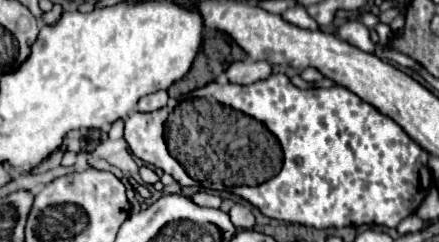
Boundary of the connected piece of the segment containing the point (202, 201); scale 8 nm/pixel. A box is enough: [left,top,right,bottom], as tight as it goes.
[191,191,221,207]

